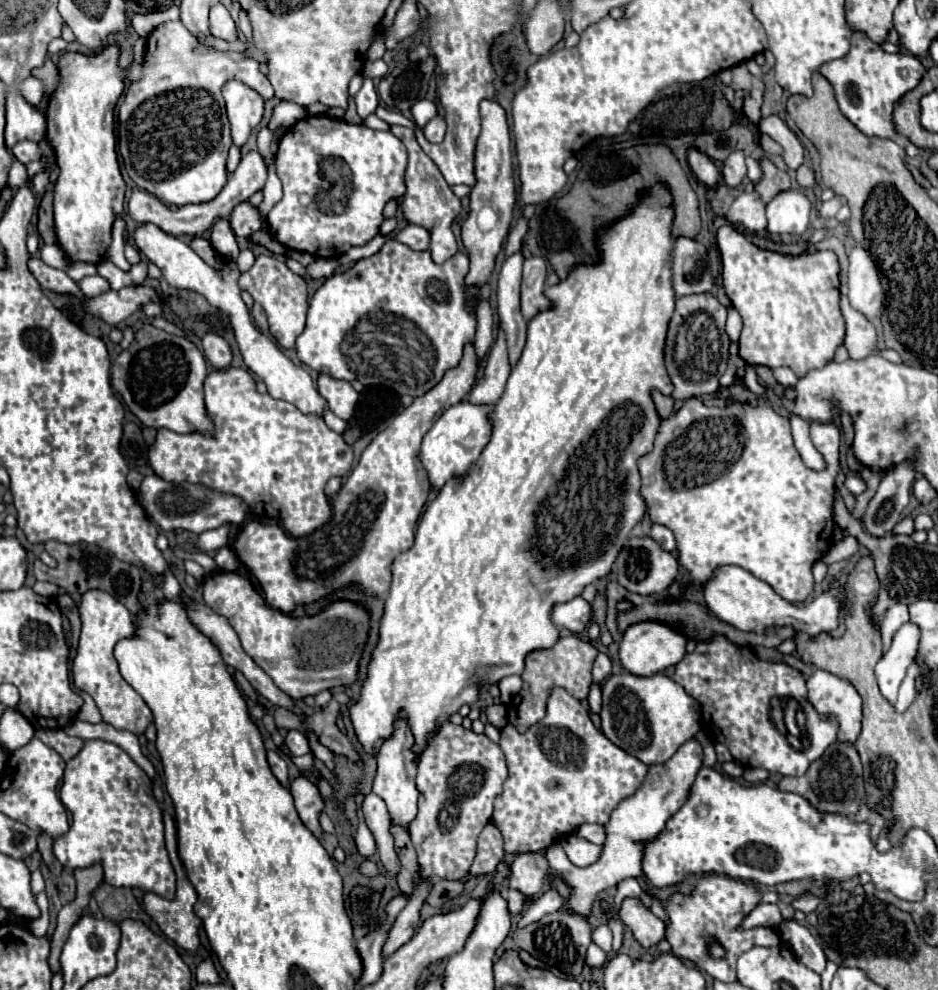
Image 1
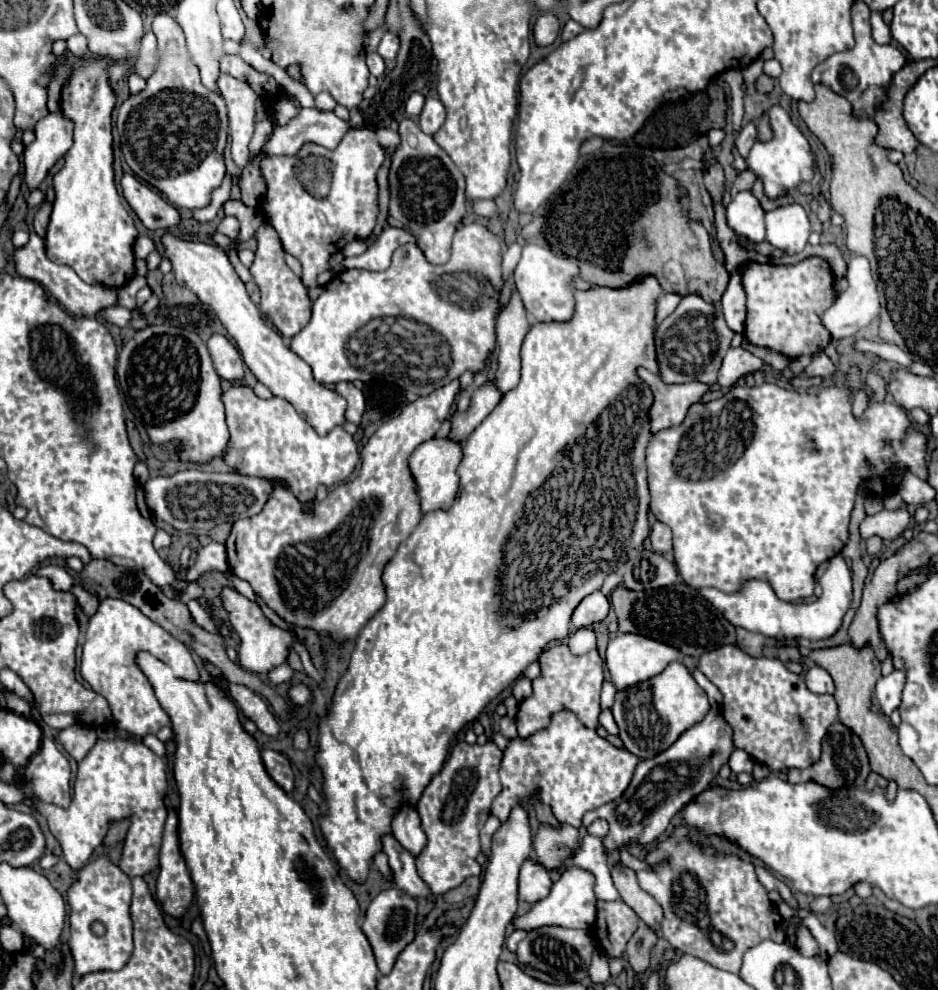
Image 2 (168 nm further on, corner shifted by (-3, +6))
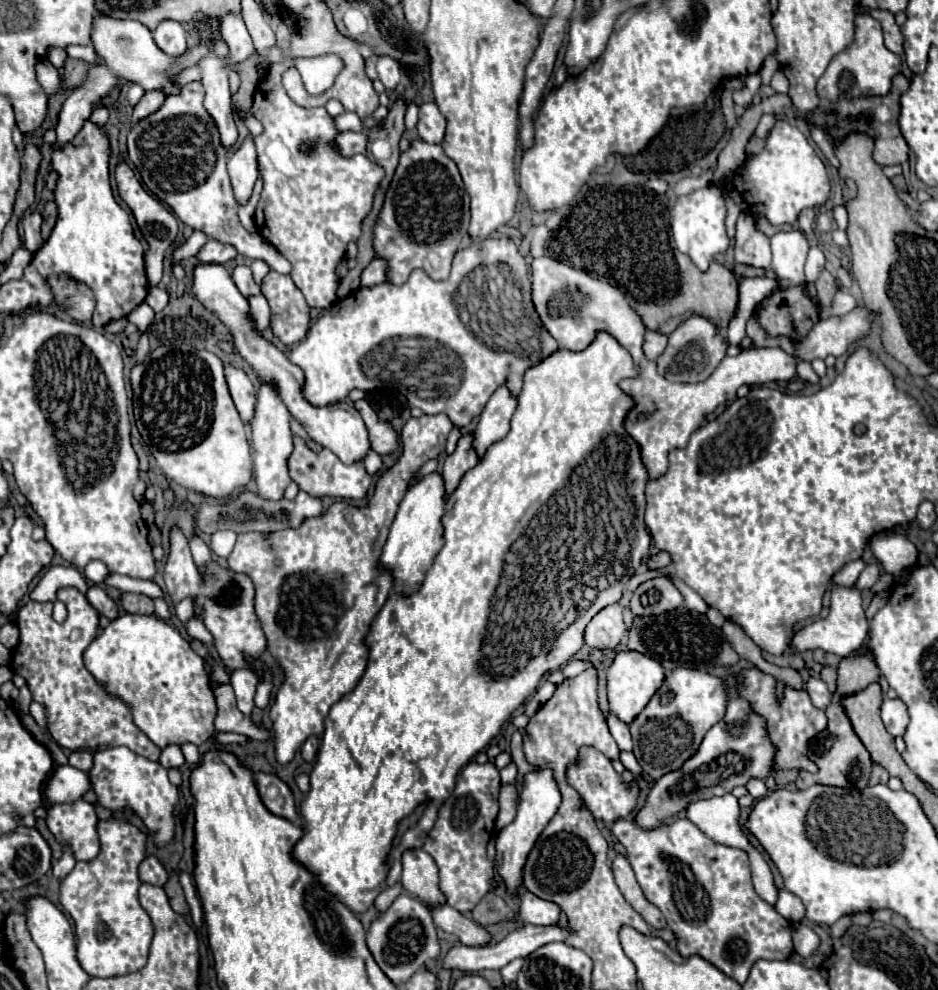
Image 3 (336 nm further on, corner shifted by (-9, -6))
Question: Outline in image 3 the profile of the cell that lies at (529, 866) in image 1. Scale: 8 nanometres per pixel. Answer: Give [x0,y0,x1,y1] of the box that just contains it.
[520,892,560,926]

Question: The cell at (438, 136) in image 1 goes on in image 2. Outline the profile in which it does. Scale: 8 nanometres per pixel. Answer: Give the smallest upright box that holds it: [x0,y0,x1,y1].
[420,98,446,134]

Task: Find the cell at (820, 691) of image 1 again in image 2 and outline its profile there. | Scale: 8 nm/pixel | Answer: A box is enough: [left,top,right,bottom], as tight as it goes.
[804,666,834,694]

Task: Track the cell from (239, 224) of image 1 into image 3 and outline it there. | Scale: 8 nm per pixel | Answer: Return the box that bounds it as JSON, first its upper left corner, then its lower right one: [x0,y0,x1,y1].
[198,240,238,264]

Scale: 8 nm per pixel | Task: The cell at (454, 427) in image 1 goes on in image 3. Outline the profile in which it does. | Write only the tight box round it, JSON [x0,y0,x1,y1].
[382,472,446,592]

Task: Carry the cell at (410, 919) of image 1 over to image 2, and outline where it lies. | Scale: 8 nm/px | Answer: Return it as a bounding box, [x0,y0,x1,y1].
[416,740,502,896]

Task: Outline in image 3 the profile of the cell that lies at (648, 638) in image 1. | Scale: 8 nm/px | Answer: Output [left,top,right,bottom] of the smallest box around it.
[608,650,666,724]

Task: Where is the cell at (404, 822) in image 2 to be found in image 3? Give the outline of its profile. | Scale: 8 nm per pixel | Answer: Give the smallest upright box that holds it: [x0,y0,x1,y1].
[402,848,444,904]

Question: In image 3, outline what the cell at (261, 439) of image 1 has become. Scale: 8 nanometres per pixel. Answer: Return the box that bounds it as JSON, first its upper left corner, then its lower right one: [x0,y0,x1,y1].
[288,436,372,498]

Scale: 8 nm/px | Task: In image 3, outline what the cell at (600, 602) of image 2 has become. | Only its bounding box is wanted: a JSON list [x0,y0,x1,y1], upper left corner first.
[584,604,624,648]

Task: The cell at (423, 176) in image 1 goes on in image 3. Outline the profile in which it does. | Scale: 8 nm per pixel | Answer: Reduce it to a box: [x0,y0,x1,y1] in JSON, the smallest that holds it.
[374,142,470,284]

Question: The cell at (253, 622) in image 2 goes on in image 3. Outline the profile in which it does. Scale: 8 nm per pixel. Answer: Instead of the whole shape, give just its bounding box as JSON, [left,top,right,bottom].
[230,668,260,714]

